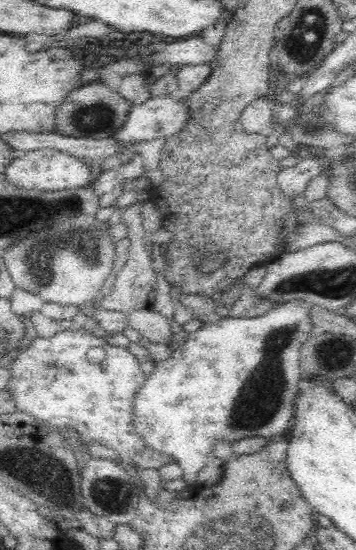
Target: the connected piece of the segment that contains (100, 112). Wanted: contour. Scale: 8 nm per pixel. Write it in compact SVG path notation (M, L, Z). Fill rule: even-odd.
M85 83L69 91L54 108L53 131L74 138L110 138L126 121L130 106L129 101L105 84Z

